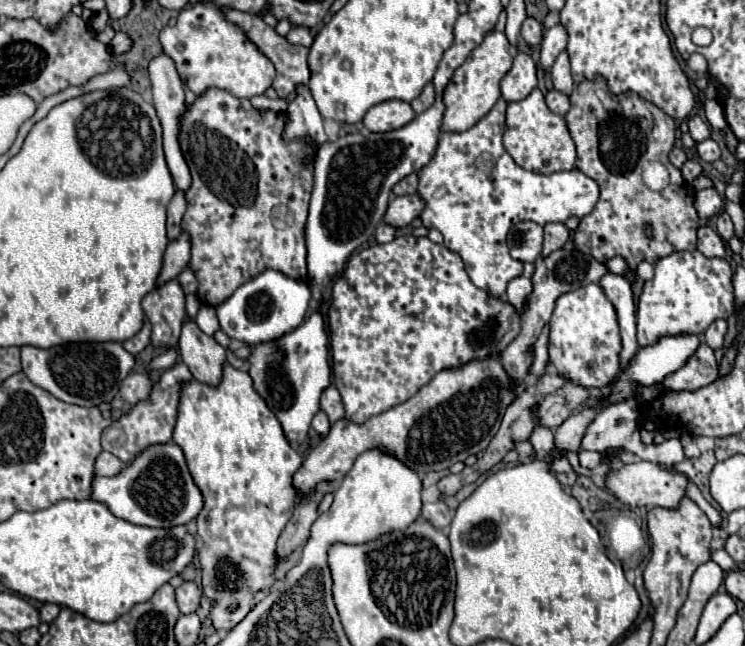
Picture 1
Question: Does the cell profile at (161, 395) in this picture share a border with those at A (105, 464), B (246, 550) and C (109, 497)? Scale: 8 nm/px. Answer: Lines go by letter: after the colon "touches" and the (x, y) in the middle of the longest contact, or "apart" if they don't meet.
A: touches (114, 455)
B: touches (177, 406)
C: touches (144, 448)

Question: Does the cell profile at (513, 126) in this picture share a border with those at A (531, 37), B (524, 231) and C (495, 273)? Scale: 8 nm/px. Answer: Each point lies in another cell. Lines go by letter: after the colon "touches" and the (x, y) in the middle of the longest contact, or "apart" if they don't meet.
A: apart
B: apart
C: touches (514, 160)

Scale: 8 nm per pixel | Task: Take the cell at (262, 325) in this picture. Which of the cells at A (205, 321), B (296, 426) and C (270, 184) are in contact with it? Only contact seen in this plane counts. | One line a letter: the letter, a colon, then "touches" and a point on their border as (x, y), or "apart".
A: touches (217, 318)
B: touches (284, 334)
C: touches (259, 274)

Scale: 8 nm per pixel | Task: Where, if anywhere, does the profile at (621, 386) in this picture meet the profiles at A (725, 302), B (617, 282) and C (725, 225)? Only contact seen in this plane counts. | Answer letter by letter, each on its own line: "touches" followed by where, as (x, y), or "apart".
A: touches (670, 336)
B: touches (630, 361)
C: apart

